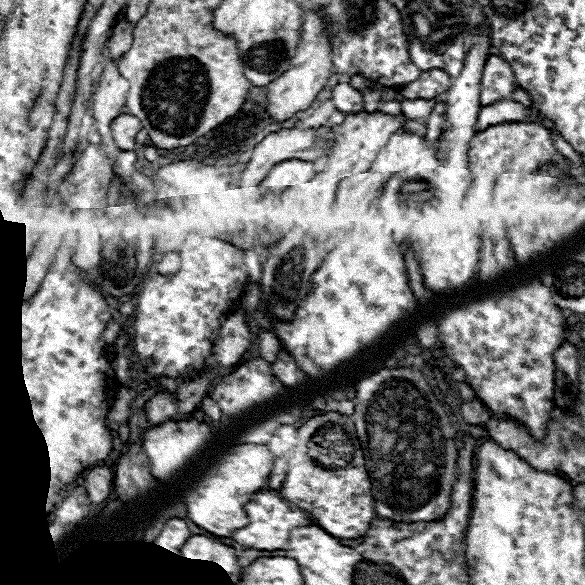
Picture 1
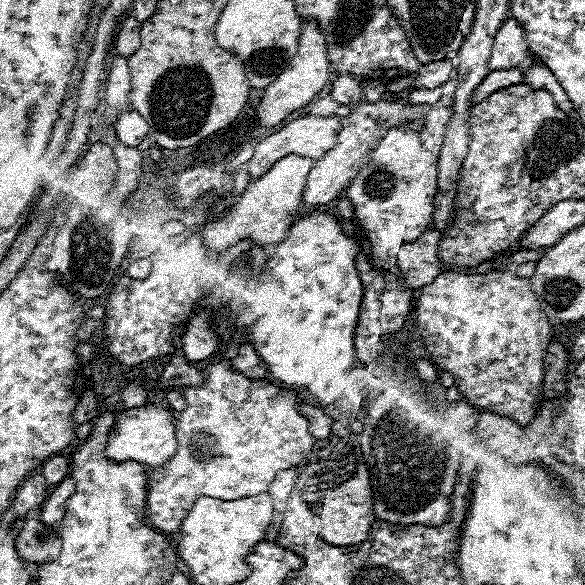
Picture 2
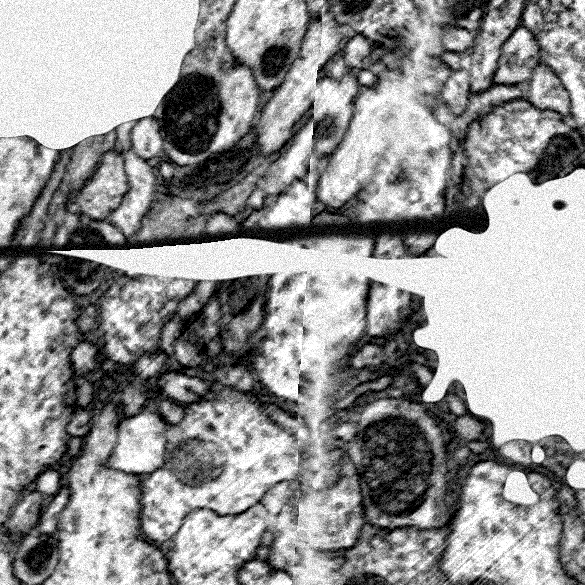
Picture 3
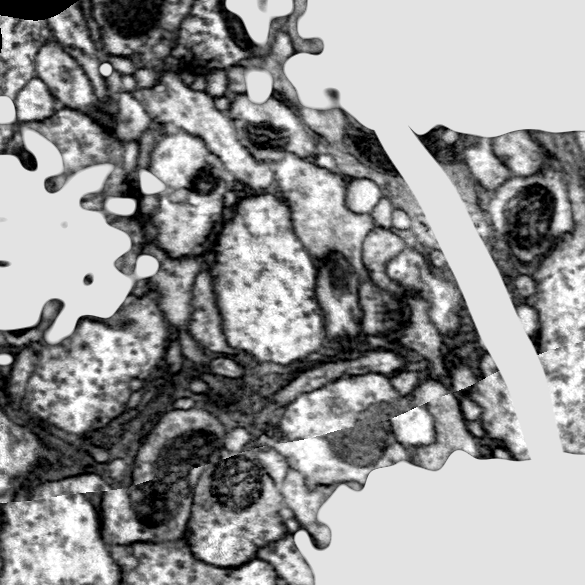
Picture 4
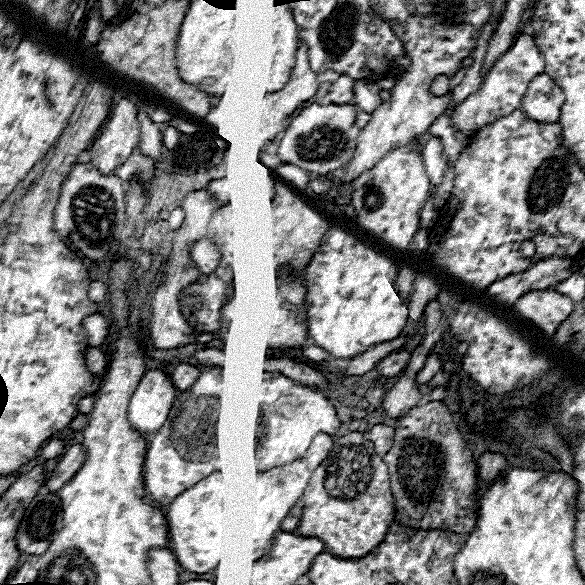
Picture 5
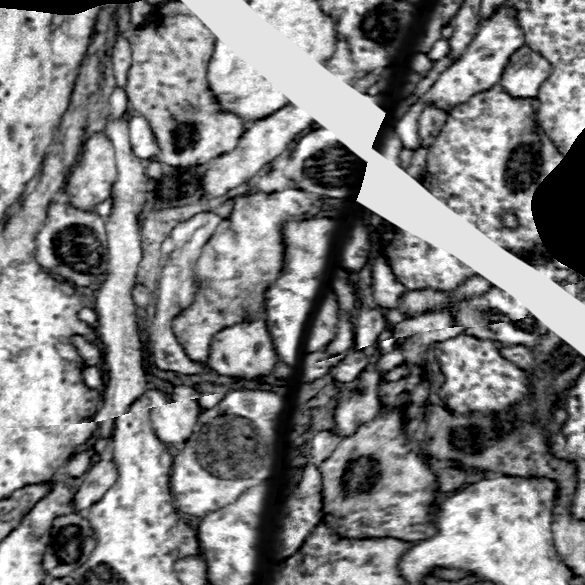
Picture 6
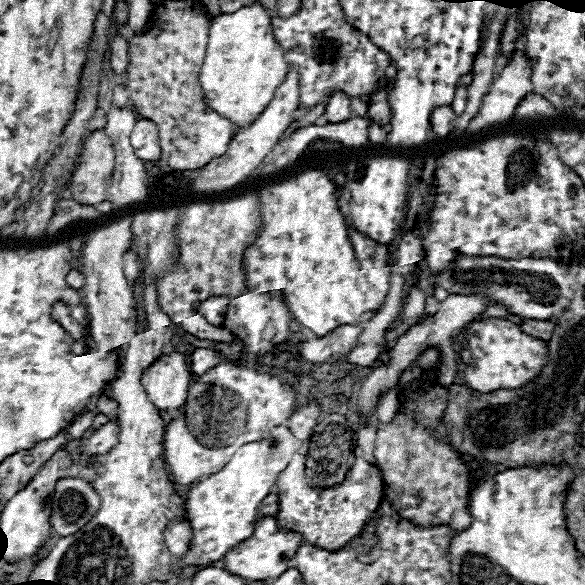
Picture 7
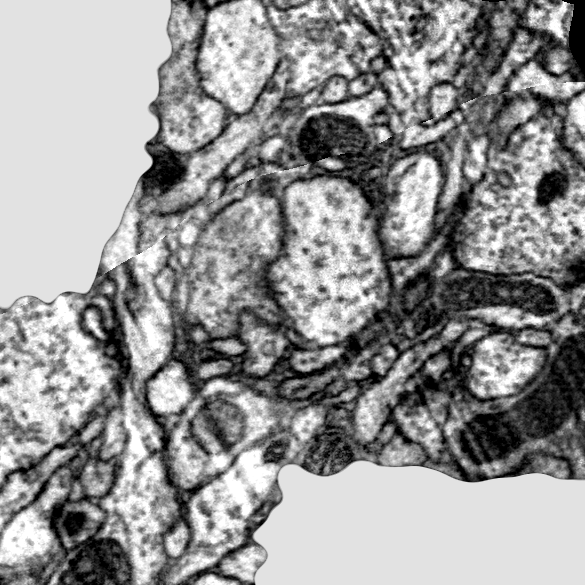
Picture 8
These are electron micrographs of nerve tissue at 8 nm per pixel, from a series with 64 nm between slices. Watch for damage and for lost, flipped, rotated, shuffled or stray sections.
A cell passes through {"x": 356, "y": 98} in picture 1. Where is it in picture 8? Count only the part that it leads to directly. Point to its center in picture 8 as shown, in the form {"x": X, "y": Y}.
{"x": 336, "y": 90}

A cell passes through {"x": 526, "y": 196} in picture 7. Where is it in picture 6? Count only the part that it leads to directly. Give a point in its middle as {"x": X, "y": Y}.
{"x": 493, "y": 160}

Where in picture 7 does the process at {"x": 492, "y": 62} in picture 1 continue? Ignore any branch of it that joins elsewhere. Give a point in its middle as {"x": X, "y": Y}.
{"x": 515, "y": 84}

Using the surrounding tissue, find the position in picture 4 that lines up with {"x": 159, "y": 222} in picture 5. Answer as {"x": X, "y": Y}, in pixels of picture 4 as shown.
{"x": 422, "y": 229}

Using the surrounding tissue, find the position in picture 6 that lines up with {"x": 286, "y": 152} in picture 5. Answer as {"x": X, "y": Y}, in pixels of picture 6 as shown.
{"x": 289, "y": 174}

